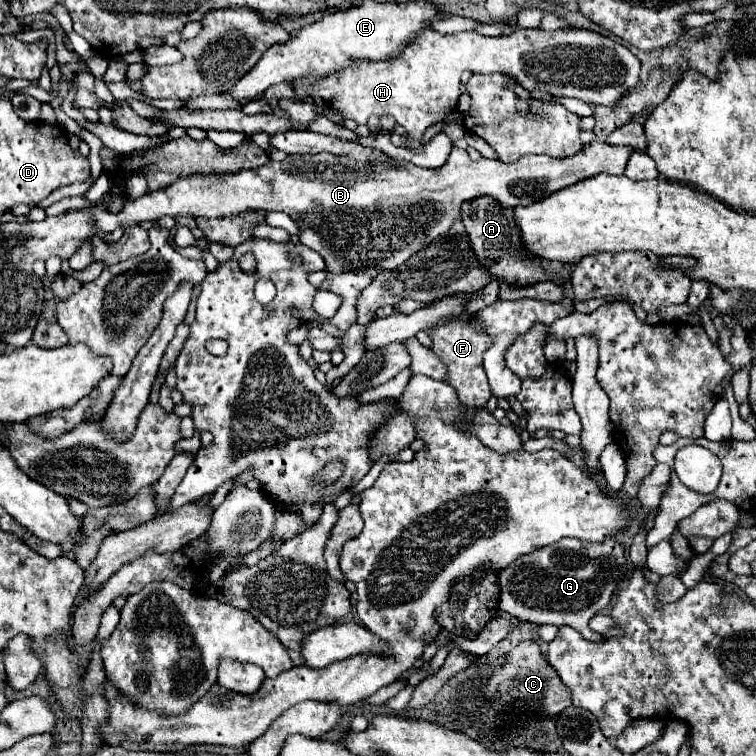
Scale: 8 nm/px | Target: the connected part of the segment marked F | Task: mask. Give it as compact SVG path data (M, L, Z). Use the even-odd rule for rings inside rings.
M463 316L463 318L447 320L445 324L431 328L429 332L431 342L433 342L431 350L447 366L447 382L457 390L461 404L469 408L481 408L491 398L487 374L483 368L483 352L491 348L491 336L487 332L477 332L475 324L477 320L473 316Z

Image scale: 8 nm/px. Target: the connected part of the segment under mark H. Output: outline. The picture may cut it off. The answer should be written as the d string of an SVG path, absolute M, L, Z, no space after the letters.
M517 28L505 36L481 36L477 32L457 32L457 34L439 34L435 30L423 30L407 50L399 58L385 62L353 62L349 68L323 78L319 82L309 82L307 78L297 80L293 90L297 96L321 98L329 108L335 108L343 114L343 120L353 120L359 126L367 124L371 116L393 116L399 126L405 128L407 136L413 140L421 140L423 132L441 122L449 112L455 110L459 100L459 84L461 72L471 70L475 74L511 74L527 92L541 92L549 96L567 96L577 98L585 104L605 104L615 106L627 90L635 88L639 82L639 60L637 56L623 44L611 40L609 36L583 30L583 28L557 28L557 30L541 30L541 28Z

